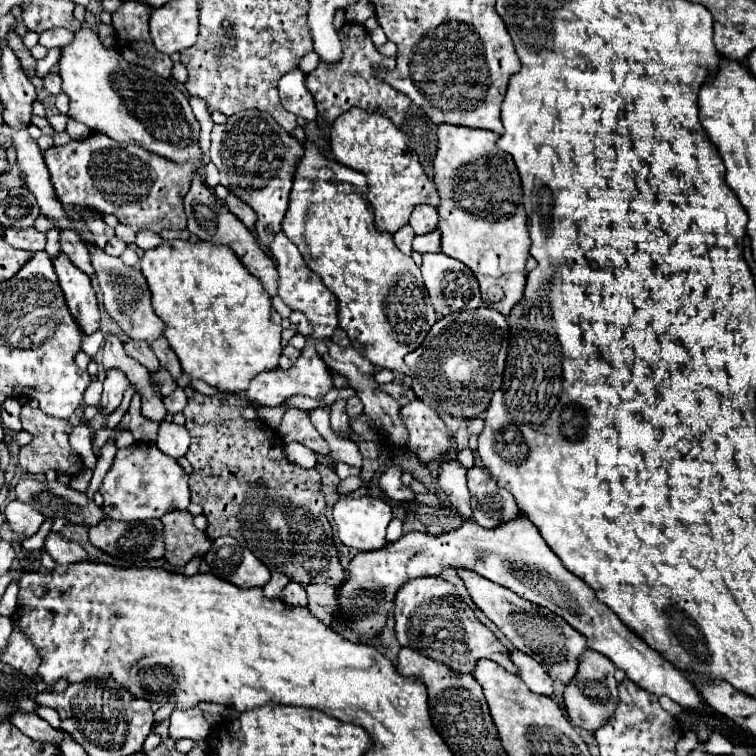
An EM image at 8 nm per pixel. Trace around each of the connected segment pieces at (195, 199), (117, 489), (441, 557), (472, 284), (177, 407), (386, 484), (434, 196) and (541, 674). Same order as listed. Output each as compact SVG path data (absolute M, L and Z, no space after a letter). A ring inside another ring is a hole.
M195 174L193 184L191 184L191 190L189 190L187 196L185 196L185 214L187 214L187 218L189 218L187 230L189 230L191 234L195 234L195 236L197 236L199 240L203 240L203 242L221 244L221 246L231 248L231 250L237 254L237 258L241 260L241 264L243 264L255 278L261 280L261 284L263 284L263 288L267 290L267 294L269 294L271 298L275 298L275 296L277 296L277 268L275 268L273 258L267 256L267 252L257 244L257 240L253 238L253 234L241 224L241 220L237 220L237 216L233 216L233 214L229 212L229 208L225 208L225 204L221 204L219 200L217 200L217 204L215 204L213 200L215 200L213 190L207 188L207 186L201 182L199 174Z
M135 442L129 448L119 448L113 466L101 482L103 508L109 518L121 522L161 518L173 510L185 510L189 506L189 476L177 464L177 460L159 452L155 444Z
M519 514L519 520L507 520L505 524L489 530L481 528L473 520L467 520L461 528L445 532L441 536L411 532L381 550L359 552L349 562L349 580L337 588L343 620L331 628L353 642L363 642L365 638L379 636L387 620L387 610L393 608L397 590L413 578L435 576L443 568L473 570L483 578L513 590L521 598L549 608L587 638L587 648L607 656L637 686L653 692L655 696L669 696L683 710L701 714L707 728L719 732L725 738L731 738L737 744L735 724L731 724L727 718L721 718L713 708L709 708L699 696L697 688L673 664L669 664L659 652L639 640L639 636L633 634L605 604L597 602L595 592L591 592L591 588L581 578L571 574L561 564L561 560L537 532L535 524L531 520L525 520L525 514Z
M443 252L425 254L423 264L421 264L421 272L423 272L427 294L429 294L431 304L433 304L437 314L447 316L451 312L461 312L467 308L479 308L481 306L481 292L479 292L477 278L473 276L473 272L463 262L457 262L449 256L445 256Z
M175 388L173 394L169 394L169 396L163 398L163 404L165 404L165 408L167 408L169 414L177 414L177 412L181 412L185 408L187 394L183 392L183 388Z
M389 464L381 476L379 476L379 488L389 500L411 500L413 494L407 486L401 482L401 472L403 468L397 464Z
M361 108L343 112L331 124L331 154L343 166L365 174L369 184L367 198L375 210L375 228L379 232L397 232L419 204L439 204L437 188L425 174L417 154L407 146L403 132L377 112L369 114Z
M515 650L511 654L511 660L519 666L521 670L521 680L527 684L527 688L535 694L543 694L543 696L553 696L553 680L549 678L549 674L543 670L543 666L539 662L535 662L531 656Z

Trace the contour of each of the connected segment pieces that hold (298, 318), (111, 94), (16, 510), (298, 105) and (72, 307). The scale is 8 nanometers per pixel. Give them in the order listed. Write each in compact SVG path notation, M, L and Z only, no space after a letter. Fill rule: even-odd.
M291 312L289 316L289 322L291 322L291 328L289 330L283 330L283 340L289 340L291 336L295 334L301 334L301 336L311 336L311 324L309 320L301 314L301 312Z
M81 28L75 32L71 44L61 48L59 76L63 80L63 92L69 96L69 116L87 124L91 130L103 132L121 144L139 144L149 152L165 156L177 164L193 162L199 170L203 166L203 152L199 148L199 122L195 120L187 96L169 78L157 76L153 70L129 64L119 56L117 50L105 48L91 28Z
M7 506L5 518L7 518L11 530L25 538L33 536L45 522L45 516L39 510L35 510L33 506Z
M299 68L291 70L289 74L285 74L279 80L279 94L281 94L283 106L291 114L301 116L305 120L315 120L317 118L315 100L309 94L309 90L305 86L305 74Z
M59 254L53 262L55 274L59 278L59 286L63 290L65 302L69 304L69 312L73 312L73 320L83 334L93 334L99 330L99 308L95 290L91 288L89 276L75 268L65 254Z

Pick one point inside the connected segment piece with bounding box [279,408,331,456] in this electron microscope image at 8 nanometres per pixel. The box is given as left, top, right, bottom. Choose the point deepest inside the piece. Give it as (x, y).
(295, 425)

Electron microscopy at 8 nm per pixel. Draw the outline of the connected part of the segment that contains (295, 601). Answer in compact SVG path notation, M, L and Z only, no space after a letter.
M289 582L281 594L281 600L289 606L307 606L307 592L301 588L301 584Z

